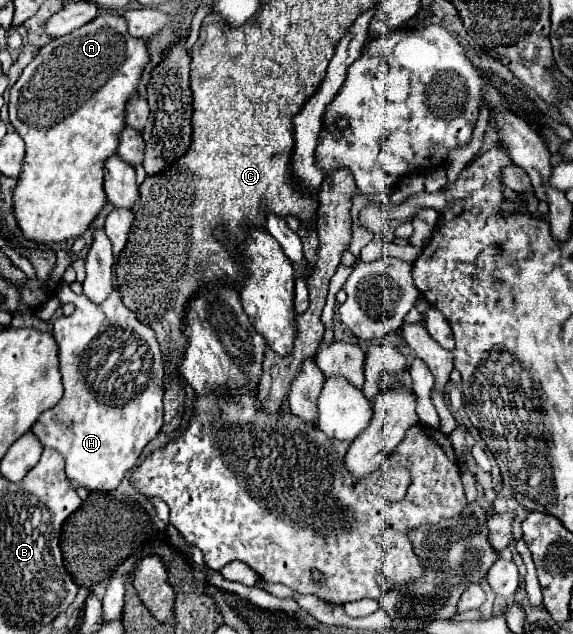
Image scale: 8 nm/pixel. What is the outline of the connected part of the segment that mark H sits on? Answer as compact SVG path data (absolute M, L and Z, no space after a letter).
M61 282L57 288L61 302L73 302L75 312L71 316L59 316L53 320L53 336L61 352L61 376L65 394L37 422L33 432L39 436L45 448L53 448L63 454L67 466L67 478L73 484L81 484L87 490L109 492L119 486L123 476L137 464L143 448L161 432L163 426L163 356L155 332L137 320L137 316L123 304L121 292L115 288L105 302L95 304L85 294L77 296L69 284Z

